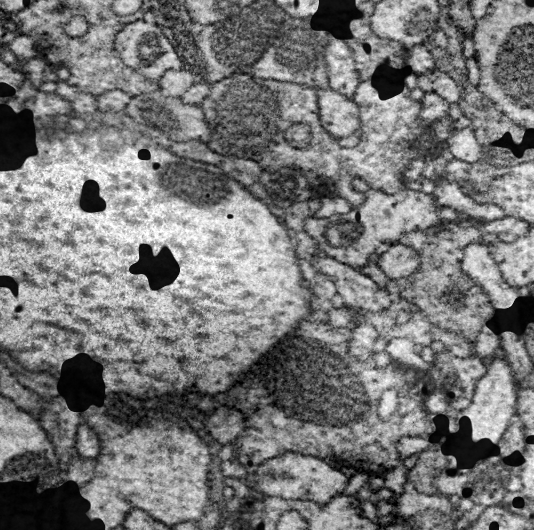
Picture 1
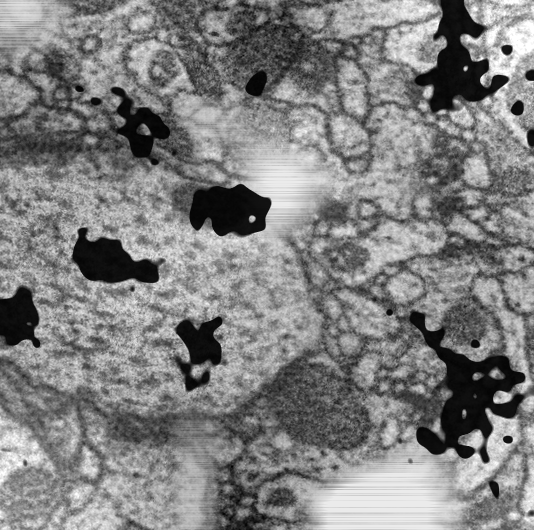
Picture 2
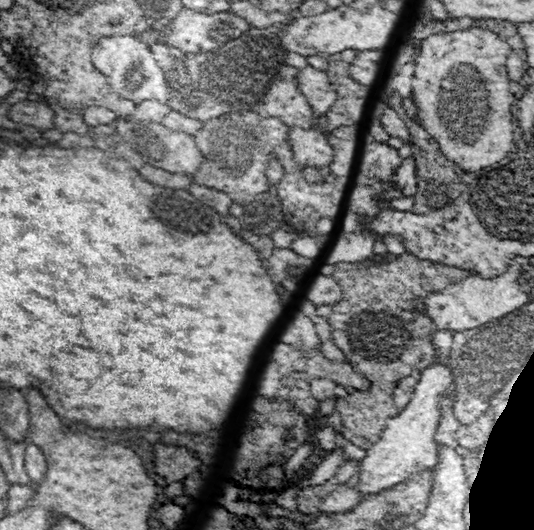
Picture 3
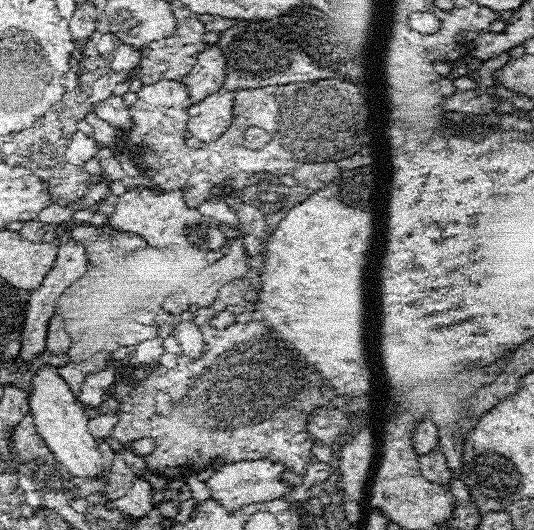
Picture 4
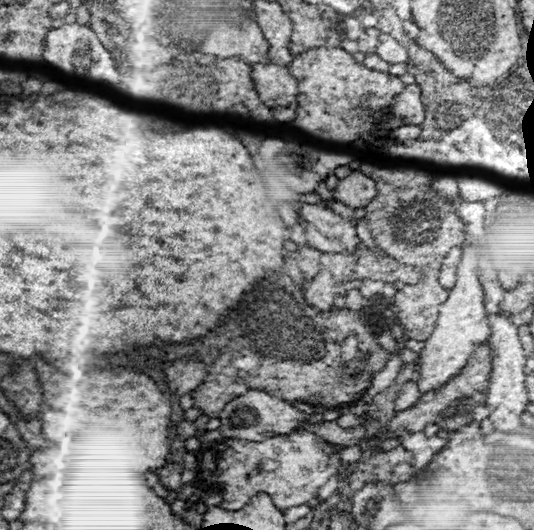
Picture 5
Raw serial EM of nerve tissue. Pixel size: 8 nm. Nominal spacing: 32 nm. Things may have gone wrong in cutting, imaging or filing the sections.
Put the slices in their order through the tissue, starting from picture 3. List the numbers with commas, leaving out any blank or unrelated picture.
3, 5, 2, 1, 4

